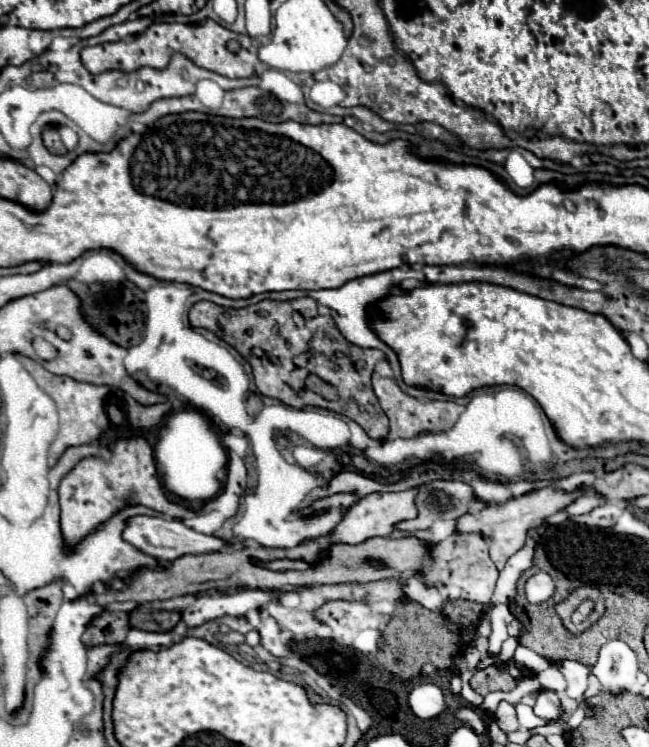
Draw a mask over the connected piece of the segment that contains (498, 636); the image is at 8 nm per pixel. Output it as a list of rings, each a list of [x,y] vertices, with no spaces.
[[[497,604],[491,610],[491,636],[489,636],[489,654],[491,656],[499,656],[501,652],[501,644],[503,640],[509,636],[507,634],[507,622],[513,620],[513,614],[509,612],[509,608],[505,604]]]

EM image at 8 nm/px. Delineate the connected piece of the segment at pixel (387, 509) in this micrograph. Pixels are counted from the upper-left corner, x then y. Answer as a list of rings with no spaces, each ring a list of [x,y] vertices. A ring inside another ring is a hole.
[[[405,490],[405,492],[375,492],[375,494],[361,498],[343,516],[343,520],[331,530],[331,534],[327,536],[327,542],[329,544],[351,544],[353,546],[353,544],[361,544],[361,542],[375,538],[375,536],[387,538],[395,530],[395,524],[399,524],[403,520],[411,520],[411,518],[417,516],[415,496],[417,496],[417,490]]]

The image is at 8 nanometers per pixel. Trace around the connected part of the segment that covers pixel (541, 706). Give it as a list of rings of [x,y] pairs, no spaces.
[[[543,690],[537,696],[537,704],[535,704],[535,714],[545,718],[545,720],[559,720],[561,718],[561,702],[557,698],[555,692]]]

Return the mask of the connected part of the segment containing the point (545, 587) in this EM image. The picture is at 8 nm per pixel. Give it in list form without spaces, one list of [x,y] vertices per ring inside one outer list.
[[[538,573],[534,578],[530,578],[525,584],[525,594],[531,604],[545,602],[553,596],[555,585],[553,579],[544,573]]]

